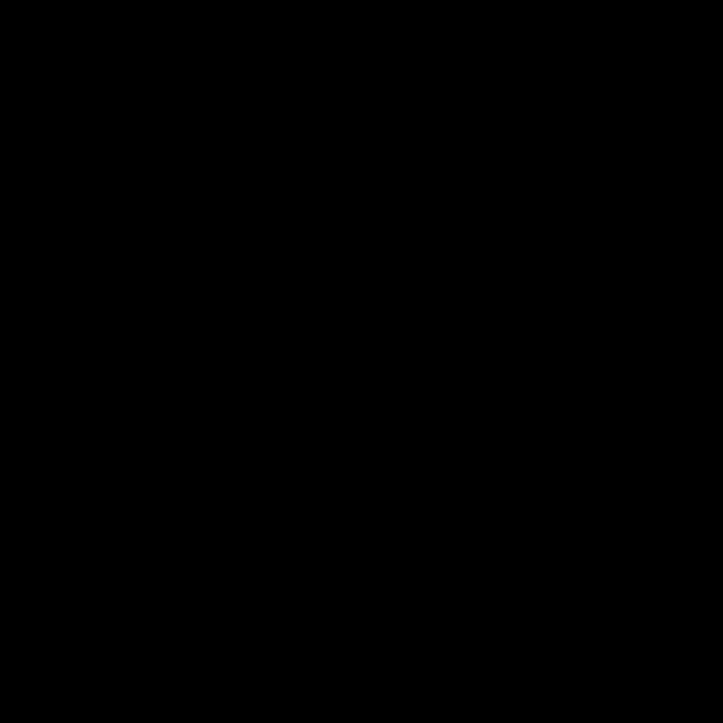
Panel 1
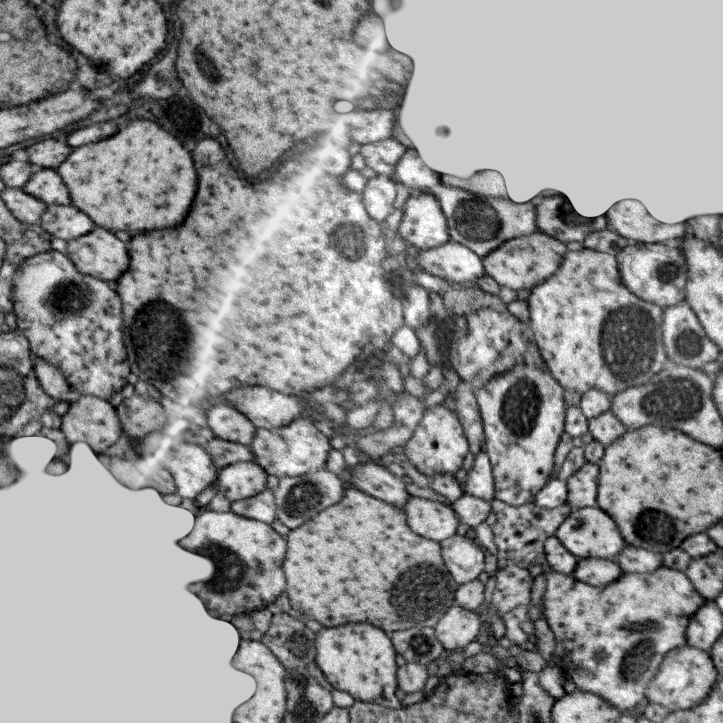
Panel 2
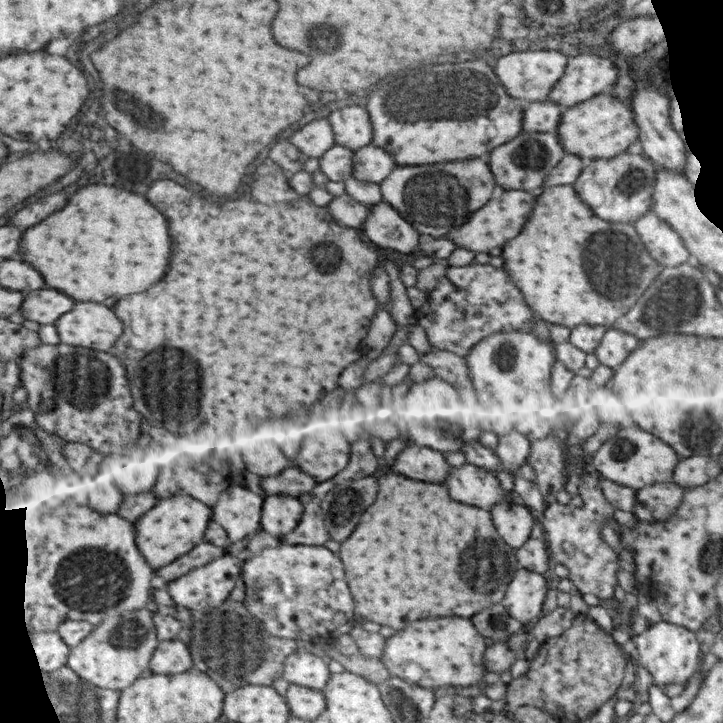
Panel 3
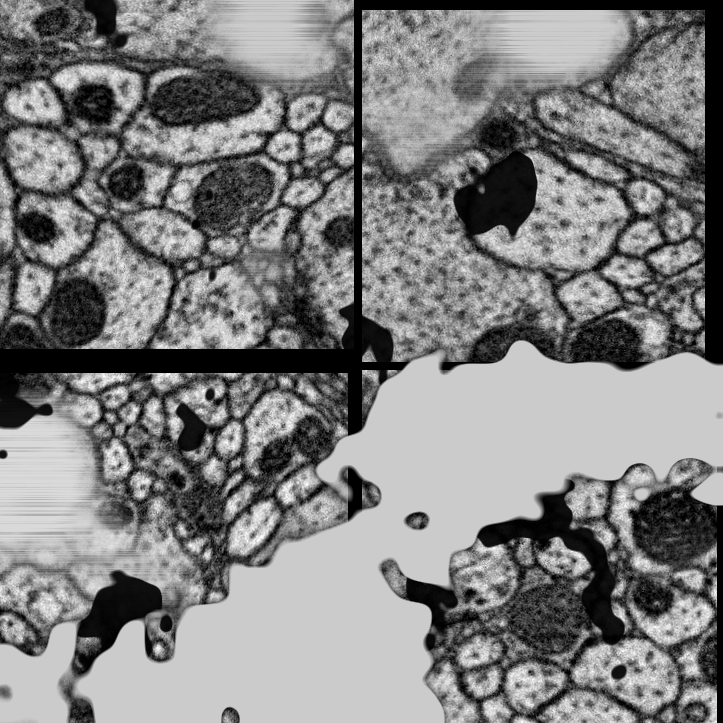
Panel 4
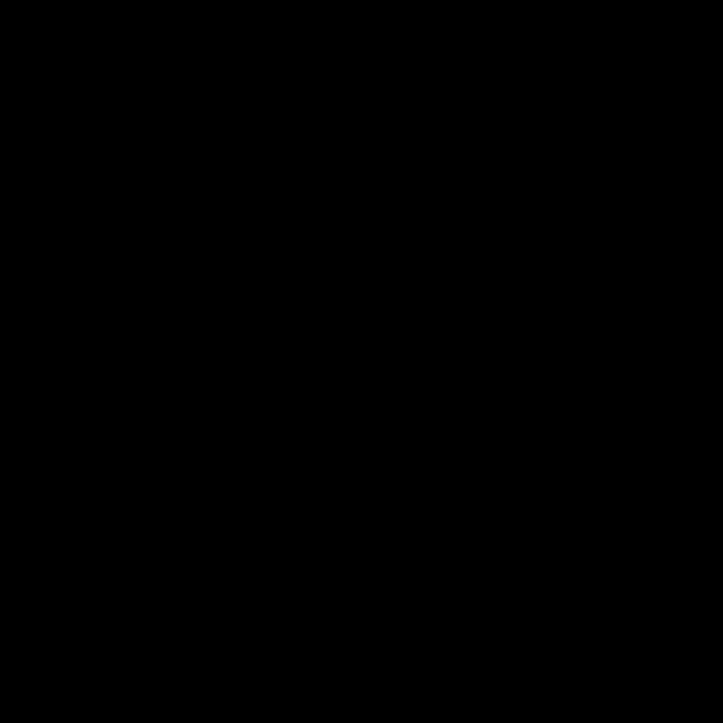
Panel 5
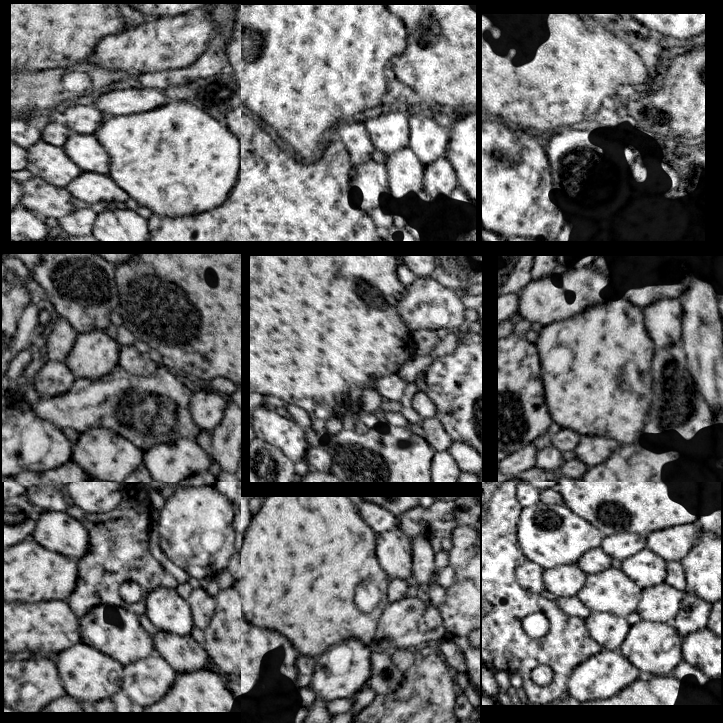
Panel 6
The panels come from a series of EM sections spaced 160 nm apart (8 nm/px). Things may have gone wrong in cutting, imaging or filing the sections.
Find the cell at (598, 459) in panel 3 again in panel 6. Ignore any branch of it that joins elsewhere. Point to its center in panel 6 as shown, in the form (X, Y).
(549, 535)

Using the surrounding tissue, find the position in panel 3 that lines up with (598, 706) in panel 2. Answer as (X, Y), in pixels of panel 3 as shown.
(686, 627)

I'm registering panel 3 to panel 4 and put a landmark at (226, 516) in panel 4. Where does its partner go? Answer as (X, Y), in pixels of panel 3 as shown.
(517, 480)

